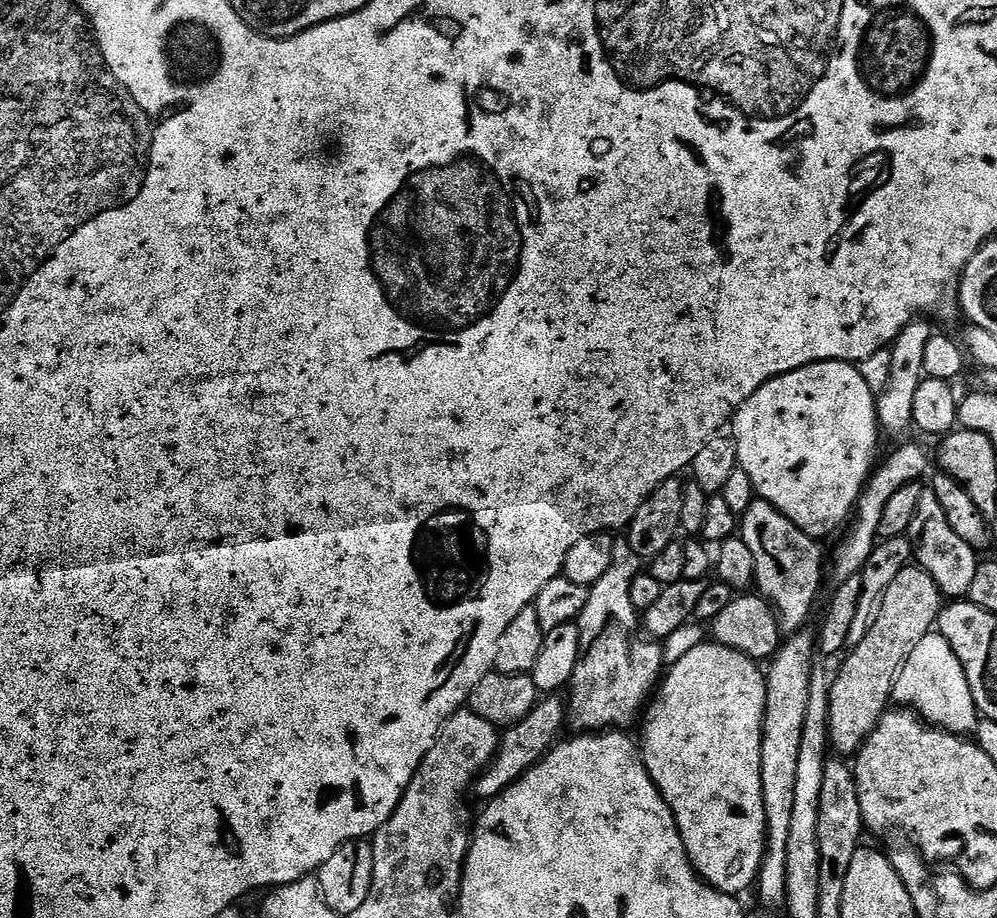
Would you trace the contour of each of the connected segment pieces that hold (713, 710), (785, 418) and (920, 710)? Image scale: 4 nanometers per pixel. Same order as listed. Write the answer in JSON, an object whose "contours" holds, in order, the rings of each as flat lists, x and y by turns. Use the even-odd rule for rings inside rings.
{"contours":[[[707,643,694,645,673,668,671,665,667,669,643,717,642,755,654,786,658,786,674,814,696,873,710,887,727,896,739,897,740,892,755,885,764,861,764,848,768,845,766,806,762,798,765,673,761,665,746,654,730,646]],[[819,360,817,364,808,364,804,368,787,372,761,386,736,411,736,415,730,421,730,435,738,450,738,466,742,470,746,470,750,482,754,482,757,497,770,502,770,506,774,506,782,514,786,514,786,518,790,518,790,522,794,522,794,526,801,528,807,536,821,538,820,536,828,536,831,532,839,533,849,523,856,507,856,499,860,496,860,489,868,483,869,476,872,475,878,464,876,447,880,444,882,431,879,418,876,417,876,399,877,395,871,392,865,379,862,378,862,374,859,373,857,365,847,360]],[[930,634,922,638,910,650,906,662,896,675,892,687,892,700,901,709,911,710,921,720,942,728,945,732,952,732,955,736,967,737,975,733,978,723,978,713,974,694,970,694,970,682,966,682,966,670,962,670,962,662,958,662,958,654,946,642,946,638,939,634]]]}

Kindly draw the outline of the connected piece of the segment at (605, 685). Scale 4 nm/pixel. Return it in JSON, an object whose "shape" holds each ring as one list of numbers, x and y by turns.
{"shape":[[617,539,614,558,610,558,610,570,588,589,586,610,582,610,578,621,583,652,572,675,572,701,569,699,566,704,570,724,576,730,627,729,627,724,636,715,641,715,646,701,661,683,666,668,664,652,660,649,663,647,642,635,641,617,634,602,630,602,632,577,641,575,640,567,640,556,634,554,627,539]]}

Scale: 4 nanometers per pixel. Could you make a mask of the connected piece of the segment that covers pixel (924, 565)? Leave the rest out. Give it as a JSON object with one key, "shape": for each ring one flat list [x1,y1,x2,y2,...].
{"shape":[[921,491,918,514,914,514,914,522,906,535,914,545,915,563,926,574,930,574,930,578,934,578,941,597,967,597,970,586,974,582,974,570,978,570,981,561,976,557,977,549,962,542,962,538,958,538,958,533,950,527,946,513,942,511,942,505,932,491]]}

